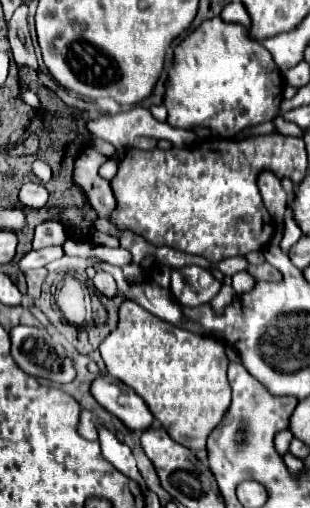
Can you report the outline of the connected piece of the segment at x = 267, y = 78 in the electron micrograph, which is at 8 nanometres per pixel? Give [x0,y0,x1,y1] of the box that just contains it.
[164,17,282,139]

